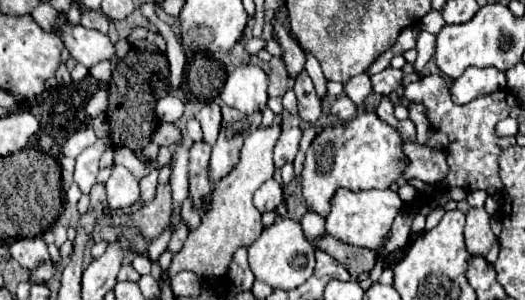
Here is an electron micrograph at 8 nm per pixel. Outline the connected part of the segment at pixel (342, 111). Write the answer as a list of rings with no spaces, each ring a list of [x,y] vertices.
[[[340,95],[334,103],[332,103],[332,107],[330,107],[330,113],[338,119],[338,121],[348,121],[348,119],[352,119],[354,115],[356,115],[356,105],[346,97],[346,95]]]

